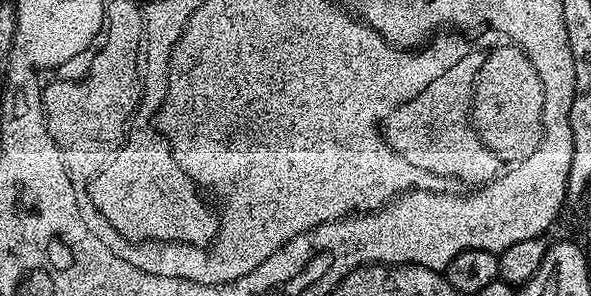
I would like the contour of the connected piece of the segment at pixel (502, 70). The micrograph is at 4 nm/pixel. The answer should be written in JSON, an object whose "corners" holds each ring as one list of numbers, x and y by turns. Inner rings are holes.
{"corners":[[492,48,486,55,483,68,478,78,478,92,476,92,476,122,480,126,480,132,489,150,501,163,523,162,536,150,543,136,544,92,539,73,528,60,528,56,518,53,516,48]]}

